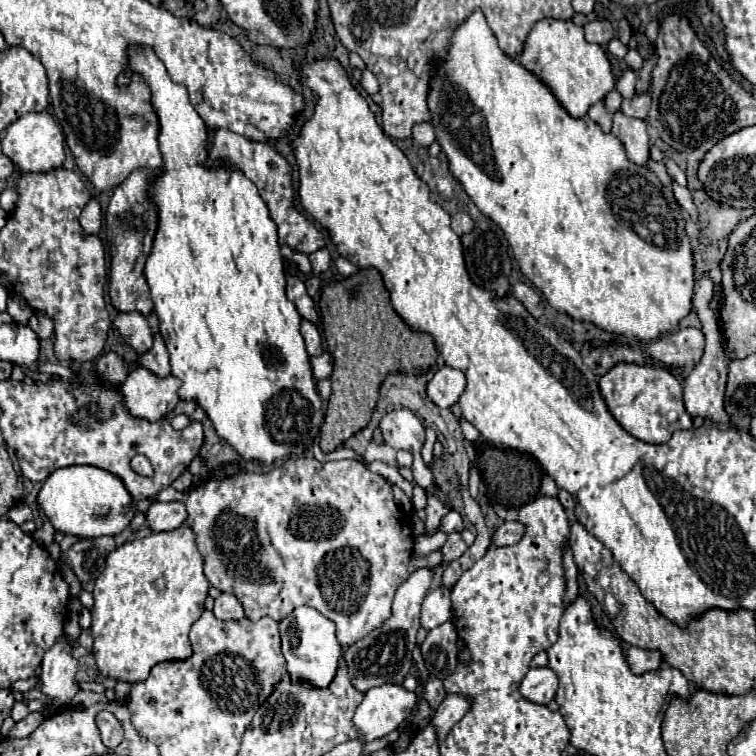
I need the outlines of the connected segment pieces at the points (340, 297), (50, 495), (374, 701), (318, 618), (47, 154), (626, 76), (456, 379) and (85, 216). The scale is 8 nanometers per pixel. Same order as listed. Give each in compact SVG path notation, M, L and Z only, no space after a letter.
M374 267L360 269L358 273L324 287L320 295L320 311L328 353L334 359L334 371L330 375L332 395L320 431L320 447L322 451L332 451L370 423L384 377L394 371L426 371L436 363L436 345L432 355L434 337L410 329L394 311L390 293Z
M70 465L56 469L38 491L38 505L52 523L54 531L76 535L82 539L96 539L104 535L122 533L136 515L136 503L122 479L110 471L94 465Z
M386 683L386 685L380 685L380 687L368 689L366 695L364 695L364 701L358 705L356 715L354 715L354 723L358 725L358 729L362 733L360 739L370 743L374 739L388 735L390 731L398 729L410 717L414 707L416 707L416 693L404 689L398 683Z
M308 605L296 607L290 615L286 615L280 621L280 635L282 635L282 653L286 659L288 673L316 687L324 687L328 685L328 681L332 681L338 663L342 659L342 651L340 643L336 641L336 627L328 617L324 617L322 613L318 613Z
M48 111L26 113L6 129L4 139L2 139L2 151L14 163L18 163L24 173L26 171L40 173L40 171L48 171L48 169L56 169L64 163L64 131L62 131L62 125Z
M626 69L618 83L616 83L618 91L622 93L622 97L634 97L634 85L636 85L636 71L634 69Z
M448 365L440 367L434 377L426 383L426 397L438 407L452 407L466 387L466 377L460 369Z
M90 199L90 203L84 207L82 215L80 215L80 225L84 229L86 235L96 235L100 231L100 225L102 225L102 211L100 211L100 205L96 199Z

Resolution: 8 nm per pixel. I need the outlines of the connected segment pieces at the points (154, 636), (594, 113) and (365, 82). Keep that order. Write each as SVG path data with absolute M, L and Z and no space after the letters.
M180 525L174 531L152 533L144 539L120 545L108 555L106 569L94 581L94 607L92 607L92 639L94 659L102 675L116 681L140 683L150 675L150 669L162 661L188 659L192 647L188 633L192 623L204 611L204 599L208 597L208 579L204 577L204 559L196 545L196 535L188 525Z
M598 101L596 105L592 105L592 107L588 109L588 115L590 115L596 123L600 123L600 127L604 129L604 133L608 133L608 131L612 129L612 113L606 109L604 101Z
M364 69L364 71L362 71L362 81L360 81L360 85L366 89L366 93L368 93L368 95L378 93L378 79L376 79L376 77L374 77L374 73L372 73L372 71L368 71L368 69Z

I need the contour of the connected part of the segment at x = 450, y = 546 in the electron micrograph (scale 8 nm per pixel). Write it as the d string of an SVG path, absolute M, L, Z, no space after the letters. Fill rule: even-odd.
M450 533L450 535L448 535L446 545L442 547L444 561L454 561L454 559L458 559L466 549L468 549L468 545L462 541L460 533Z

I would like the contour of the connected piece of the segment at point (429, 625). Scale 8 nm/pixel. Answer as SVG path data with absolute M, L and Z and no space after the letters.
M436 587L432 589L424 603L422 603L422 627L424 629L434 629L448 621L452 617L452 603L450 603L450 589L448 587Z

